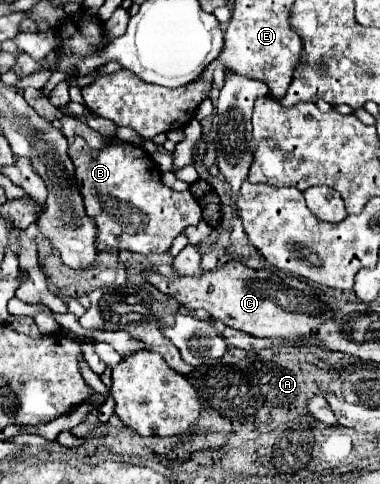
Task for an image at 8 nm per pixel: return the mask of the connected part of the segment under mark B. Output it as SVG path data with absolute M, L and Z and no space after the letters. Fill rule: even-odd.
M73 137L69 143L69 157L75 165L75 179L77 189L81 191L85 211L91 219L97 223L97 239L105 241L107 247L113 249L127 249L133 253L163 253L171 247L173 239L189 225L197 225L201 221L201 207L193 199L191 191L175 193L169 187L161 183L161 171L157 163L151 159L151 155L133 145L133 143L121 143L121 141L109 141L103 149L91 149L85 139Z

